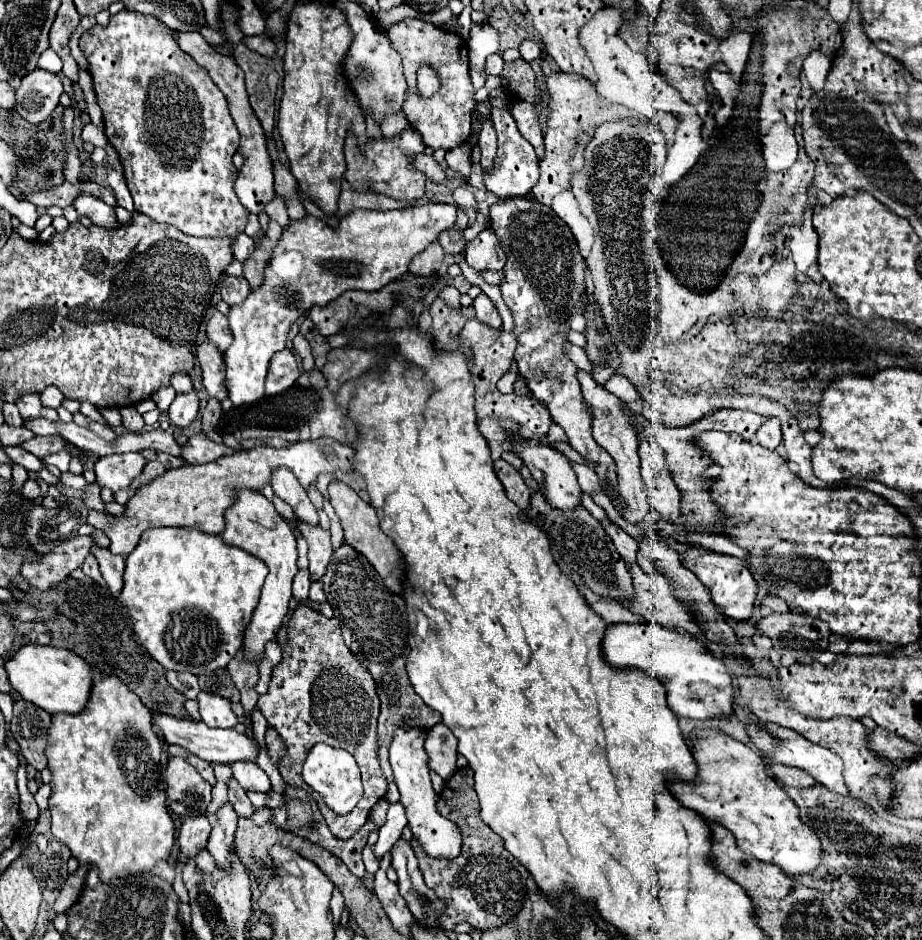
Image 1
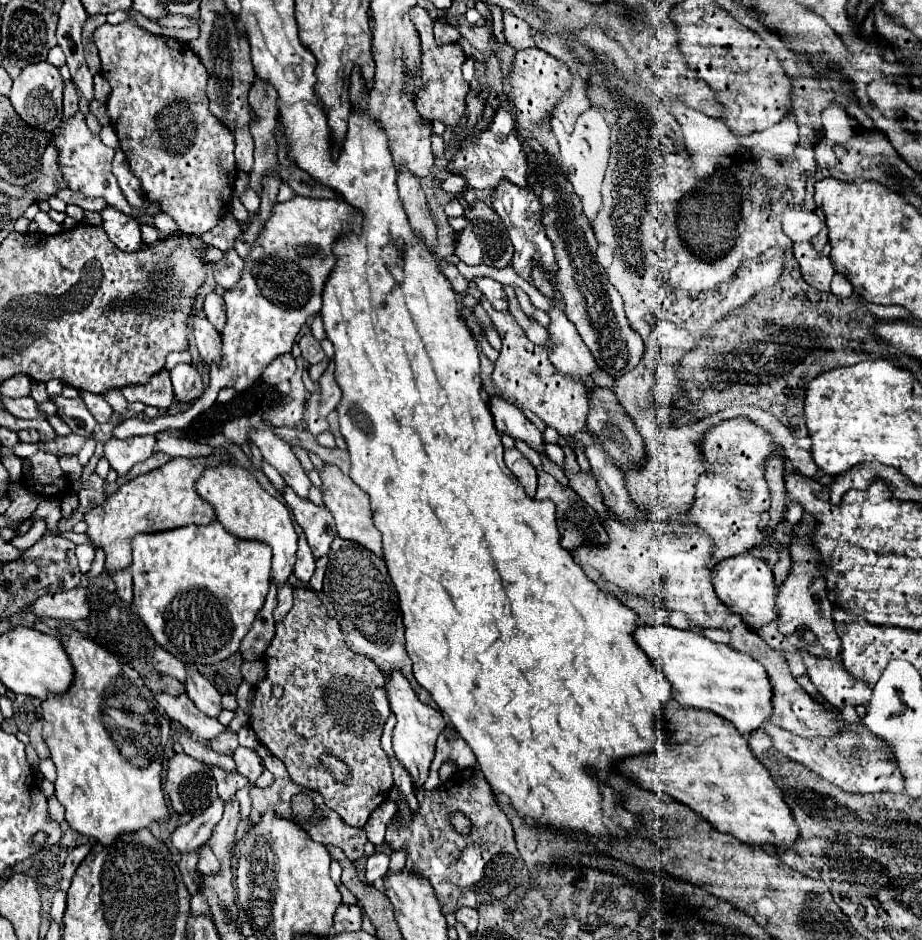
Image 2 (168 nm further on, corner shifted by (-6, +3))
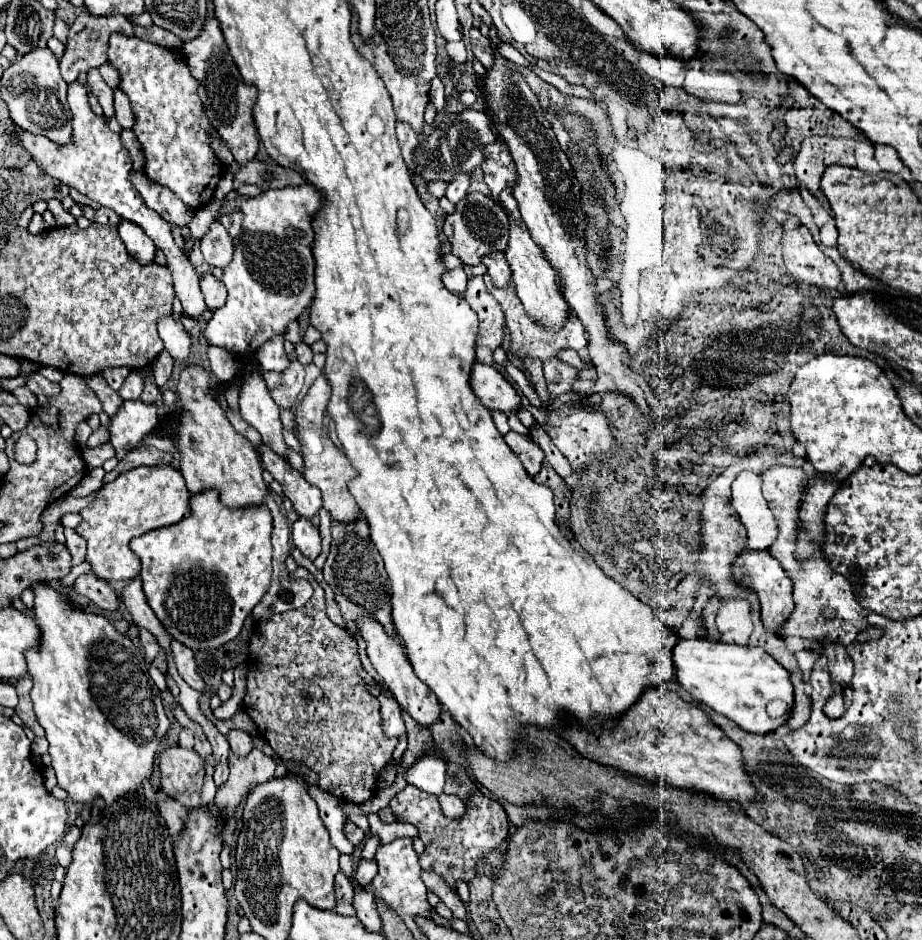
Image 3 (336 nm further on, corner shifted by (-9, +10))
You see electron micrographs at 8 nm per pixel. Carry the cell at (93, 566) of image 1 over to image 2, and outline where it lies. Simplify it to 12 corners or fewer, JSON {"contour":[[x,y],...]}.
{"contour":[[77,545],[75,555],[81,573],[87,573],[95,549],[91,545]]}

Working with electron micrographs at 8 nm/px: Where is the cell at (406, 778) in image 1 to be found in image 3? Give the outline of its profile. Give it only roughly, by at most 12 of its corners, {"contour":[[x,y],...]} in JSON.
{"contour":[[358,620],[378,676],[420,728],[440,702],[414,674],[402,644],[376,620]]}

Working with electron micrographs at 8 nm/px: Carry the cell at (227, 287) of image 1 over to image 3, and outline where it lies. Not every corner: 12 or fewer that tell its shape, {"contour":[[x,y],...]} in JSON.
{"contour":[[220,222],[200,240],[204,260],[226,268],[232,238]]}

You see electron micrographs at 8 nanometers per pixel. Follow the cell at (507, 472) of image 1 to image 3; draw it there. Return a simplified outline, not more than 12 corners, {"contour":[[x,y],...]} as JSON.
{"contour":[[516,432],[504,436],[518,454],[524,470],[536,476],[542,468],[544,452]]}

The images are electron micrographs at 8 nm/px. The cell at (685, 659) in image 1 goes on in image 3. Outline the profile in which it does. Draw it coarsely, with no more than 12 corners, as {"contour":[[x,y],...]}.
{"contour":[[678,638],[680,686],[742,730],[792,708],[788,672],[762,648]]}

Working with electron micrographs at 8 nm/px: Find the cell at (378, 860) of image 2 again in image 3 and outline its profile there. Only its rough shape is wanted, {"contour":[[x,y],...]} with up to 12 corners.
{"contour":[[362,858],[354,878],[368,886],[378,874],[376,860]]}

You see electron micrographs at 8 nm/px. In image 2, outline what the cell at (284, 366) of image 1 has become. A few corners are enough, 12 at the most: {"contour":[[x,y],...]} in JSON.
{"contour":[[291,353],[275,357],[263,369],[263,381],[277,385],[295,373]]}

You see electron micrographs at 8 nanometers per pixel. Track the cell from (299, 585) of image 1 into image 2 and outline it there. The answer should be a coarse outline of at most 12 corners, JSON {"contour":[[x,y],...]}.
{"contour":[[299,535],[295,575],[309,583],[315,557],[307,539]]}

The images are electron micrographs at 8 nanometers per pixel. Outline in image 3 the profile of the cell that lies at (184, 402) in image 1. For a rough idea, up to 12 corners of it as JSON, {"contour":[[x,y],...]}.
{"contour":[[172,318],[160,320],[158,332],[168,354],[188,364],[190,338]]}

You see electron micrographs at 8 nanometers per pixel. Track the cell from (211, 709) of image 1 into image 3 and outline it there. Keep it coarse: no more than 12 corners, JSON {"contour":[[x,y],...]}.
{"contour":[[172,640],[178,672],[194,690],[204,692],[194,652]]}

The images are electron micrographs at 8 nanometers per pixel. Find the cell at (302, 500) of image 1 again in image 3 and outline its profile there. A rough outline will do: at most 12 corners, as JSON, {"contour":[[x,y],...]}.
{"contour":[[258,372],[244,378],[240,414],[286,458],[280,408]]}

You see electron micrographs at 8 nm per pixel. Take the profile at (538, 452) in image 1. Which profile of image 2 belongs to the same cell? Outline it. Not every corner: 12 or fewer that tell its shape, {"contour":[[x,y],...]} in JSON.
{"contour":[[491,397],[499,433],[543,453],[543,435],[519,407]]}

